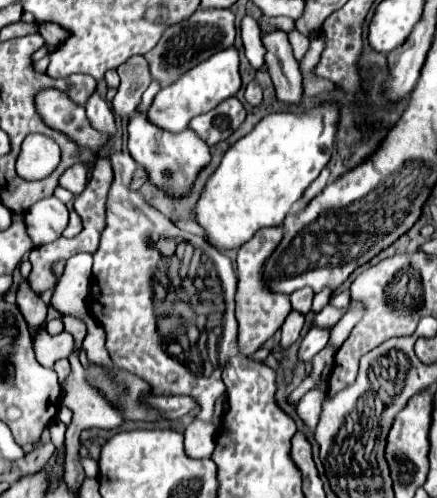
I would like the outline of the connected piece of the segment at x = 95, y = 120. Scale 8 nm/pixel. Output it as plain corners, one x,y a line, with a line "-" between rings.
97,90
87,98
85,110
87,110
87,118
91,120
91,124
95,128
99,128
101,132
107,132
109,136
115,134
115,116
113,116
107,100
101,98

